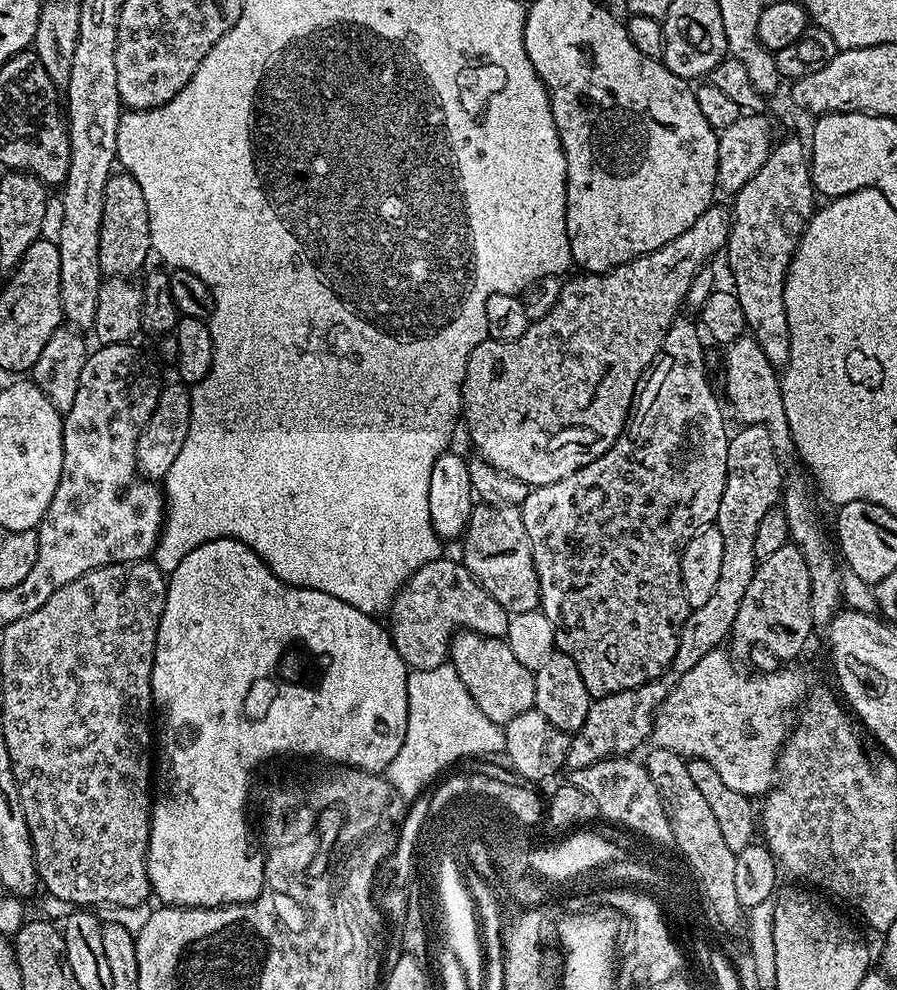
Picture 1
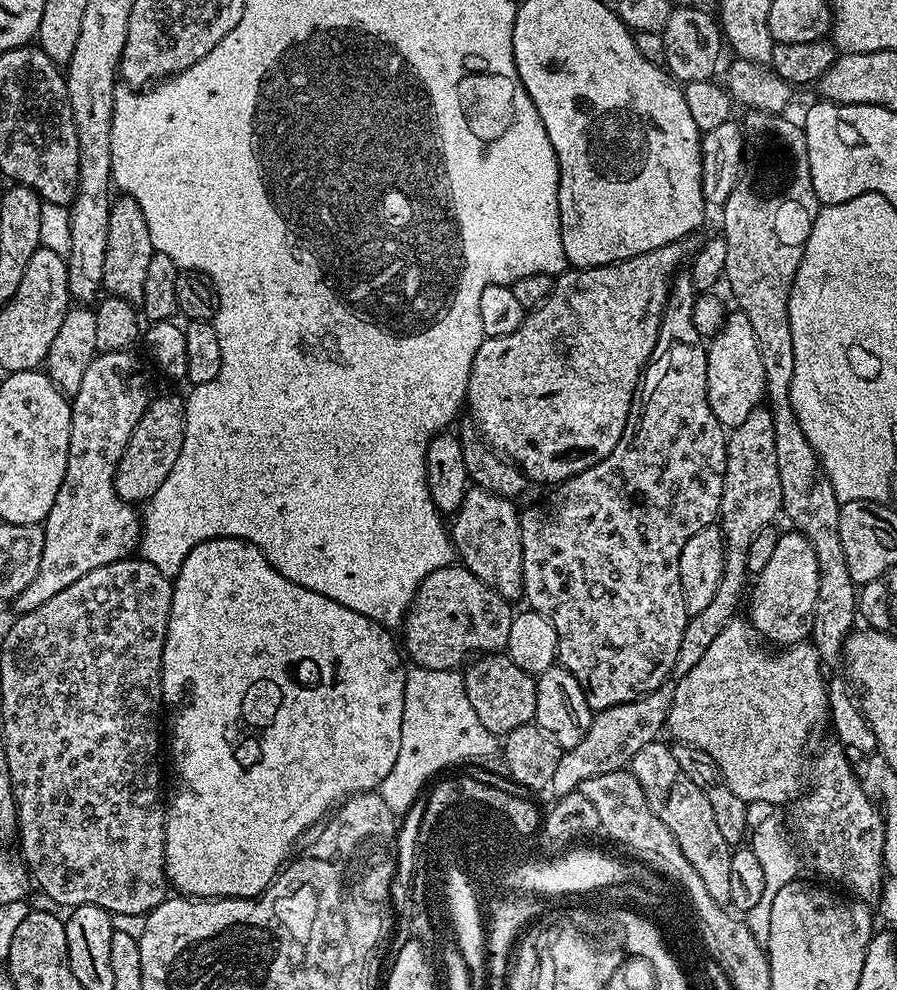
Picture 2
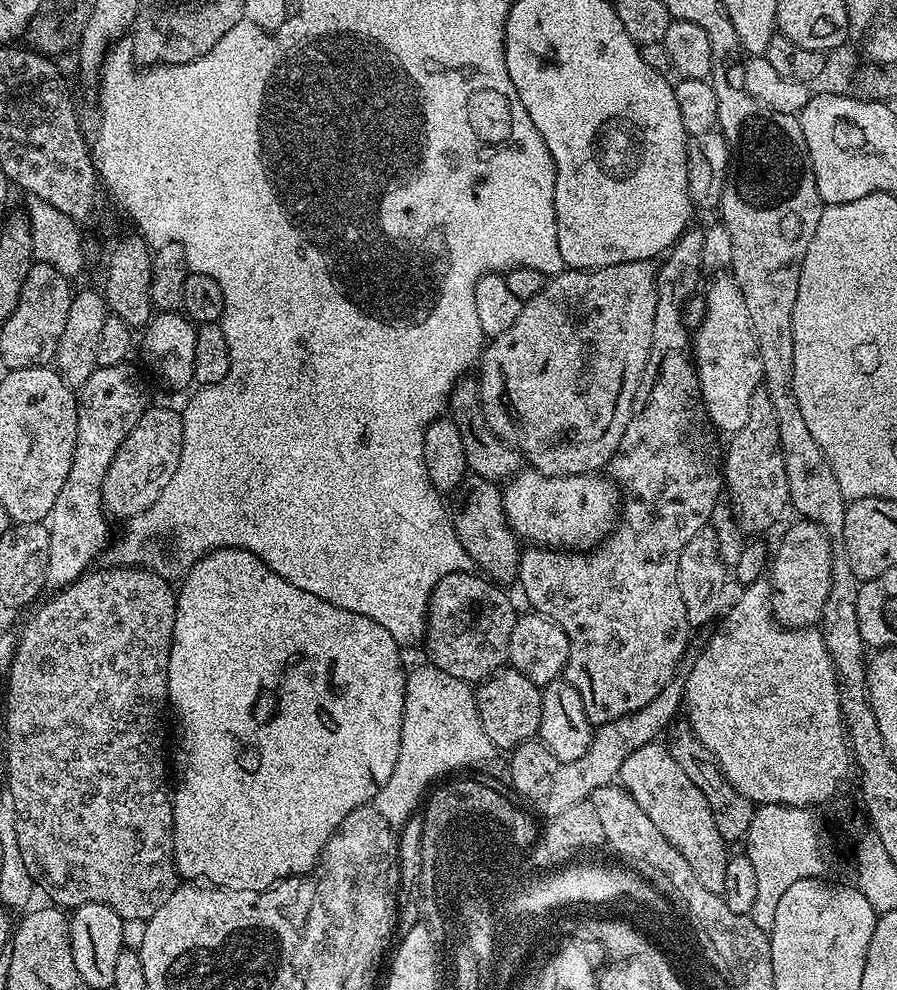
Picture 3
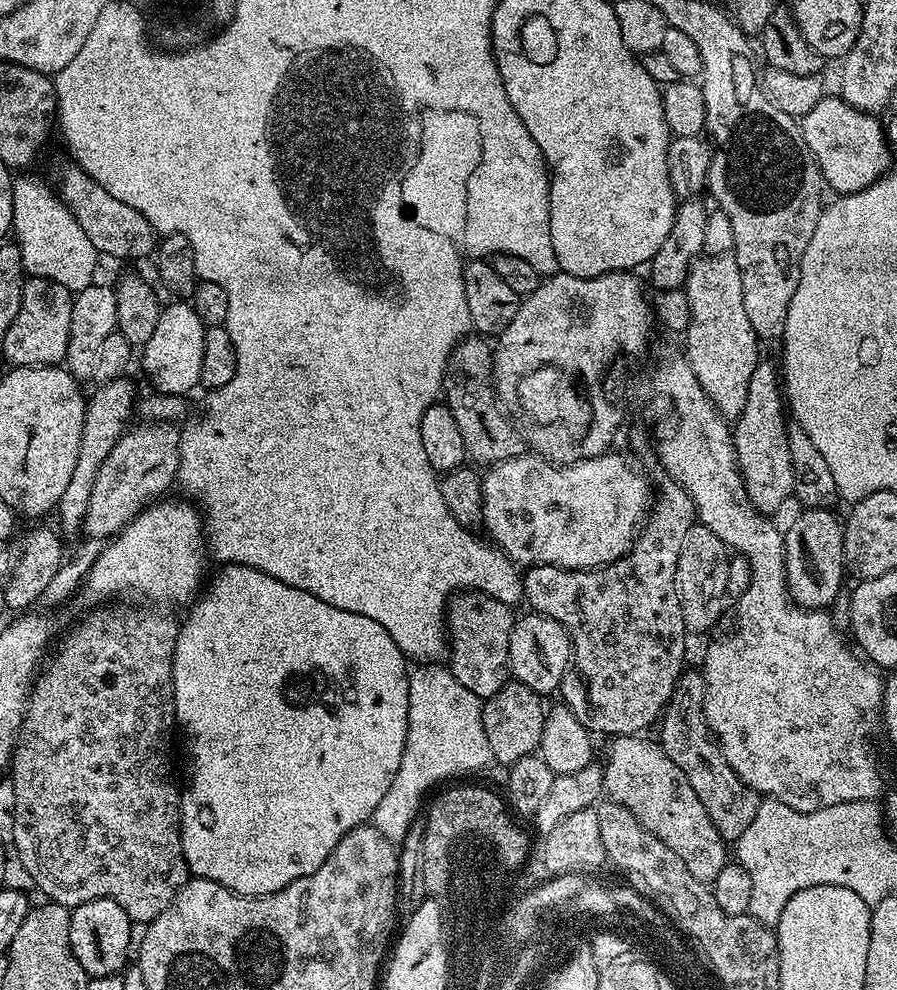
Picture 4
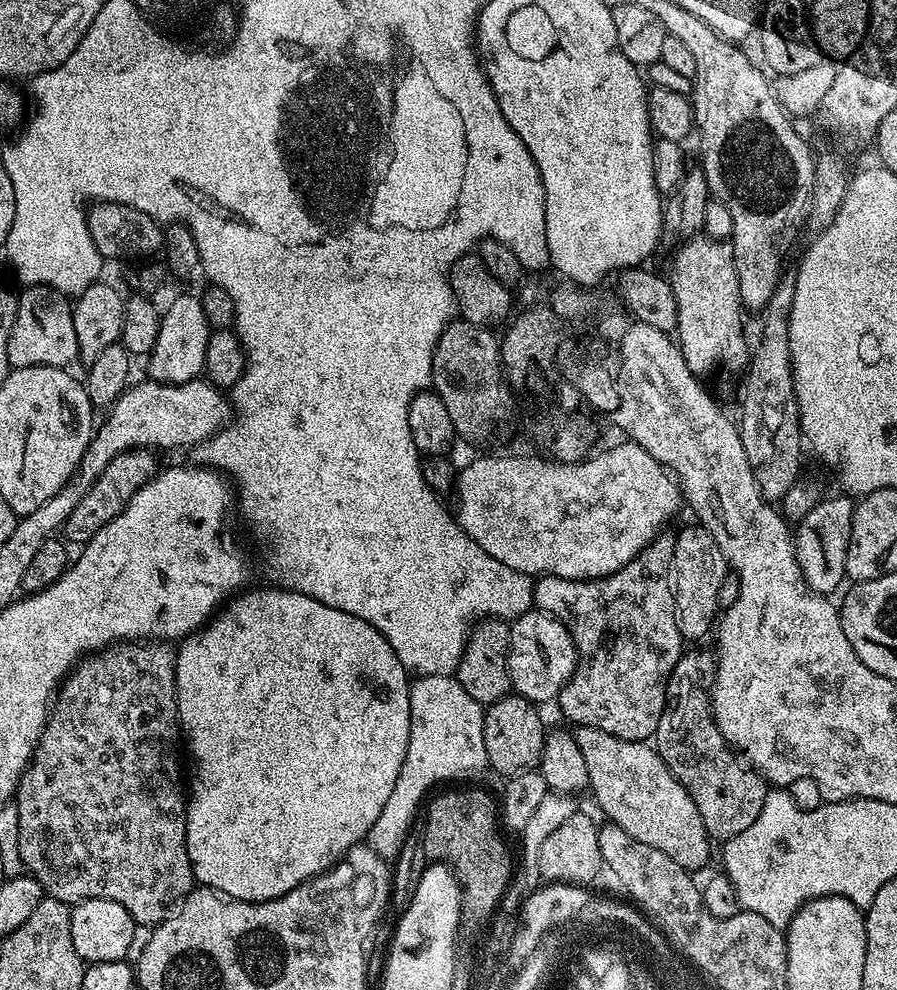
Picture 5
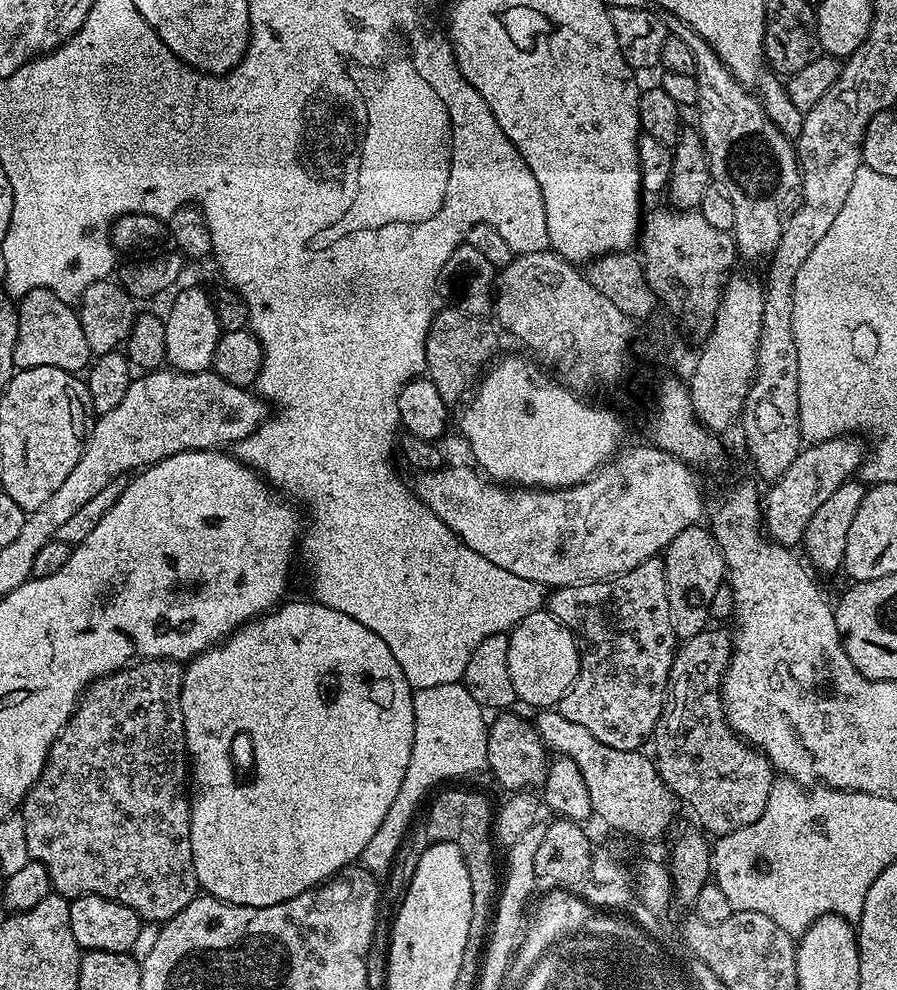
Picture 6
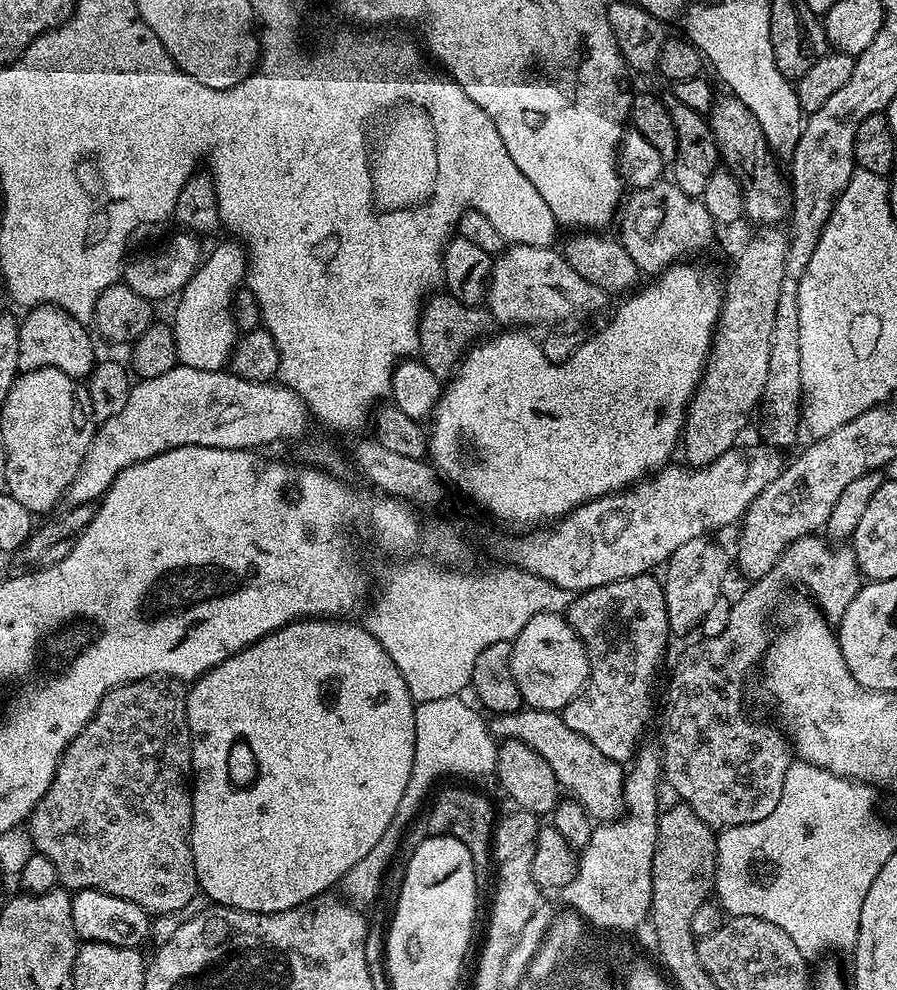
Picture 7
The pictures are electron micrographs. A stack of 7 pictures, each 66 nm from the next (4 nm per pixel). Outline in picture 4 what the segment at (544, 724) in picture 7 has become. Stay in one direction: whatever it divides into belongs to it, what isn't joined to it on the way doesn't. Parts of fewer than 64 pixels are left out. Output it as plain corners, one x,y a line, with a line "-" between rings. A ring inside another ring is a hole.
643,735
618,736
611,741
608,748
608,764
604,769
604,792
613,801
621,804
631,812
637,822
652,835
656,835
668,847
686,862
687,869
694,874
702,883
711,885
714,878
722,871
722,866
729,863
730,848
723,838
714,830
714,822
710,822
710,814
706,814
706,806
698,802
698,794
694,794
694,786
686,782
686,774
664,753
655,739
643,740

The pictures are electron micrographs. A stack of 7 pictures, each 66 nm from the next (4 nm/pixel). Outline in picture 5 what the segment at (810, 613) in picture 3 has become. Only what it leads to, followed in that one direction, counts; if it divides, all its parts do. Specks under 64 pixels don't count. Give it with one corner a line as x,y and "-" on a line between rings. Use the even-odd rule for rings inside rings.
839,495
832,496
829,500
817,499
816,505
794,528
796,557
804,575
804,581
814,592
821,594
832,594
832,591
846,580
846,550
850,546
850,526
854,504
847,495

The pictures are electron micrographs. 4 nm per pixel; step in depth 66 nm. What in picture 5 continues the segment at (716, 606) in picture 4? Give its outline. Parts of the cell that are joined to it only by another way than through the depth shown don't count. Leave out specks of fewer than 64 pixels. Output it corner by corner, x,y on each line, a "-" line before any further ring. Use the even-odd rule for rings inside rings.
693,526
675,533
676,545
672,559
672,590
676,594
676,621
685,641
700,642
704,635
713,631
721,611
718,606
718,589
722,578
729,575
730,565
725,560
718,542
706,529

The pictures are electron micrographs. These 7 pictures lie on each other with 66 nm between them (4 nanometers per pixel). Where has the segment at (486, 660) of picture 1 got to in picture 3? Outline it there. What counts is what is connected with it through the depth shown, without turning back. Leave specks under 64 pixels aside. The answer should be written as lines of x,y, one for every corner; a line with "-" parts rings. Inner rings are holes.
505,666
475,689
478,718
482,718
482,730
486,730
490,742
503,750
511,750
533,739
540,731
542,722
541,685
530,682
511,666

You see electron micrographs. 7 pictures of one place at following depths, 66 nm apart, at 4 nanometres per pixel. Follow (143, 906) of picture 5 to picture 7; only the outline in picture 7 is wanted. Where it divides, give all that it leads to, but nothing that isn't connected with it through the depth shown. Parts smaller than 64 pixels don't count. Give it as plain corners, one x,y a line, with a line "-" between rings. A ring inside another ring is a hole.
153,678
151,680
135,680
112,688
102,698
98,710
92,715
92,720
75,738
62,754
56,767
52,784
42,794
38,806
34,806
31,816
26,821
26,827
32,836
33,849
39,855
50,858
54,862
54,870
59,887
81,892
87,888
98,890
102,894
114,894
114,898
126,898
126,902
134,902
153,917
180,914
180,911
198,896
196,882
196,867
192,857
192,794
190,791
190,773
192,770
192,739
186,722
183,691
179,692
177,685
168,678

